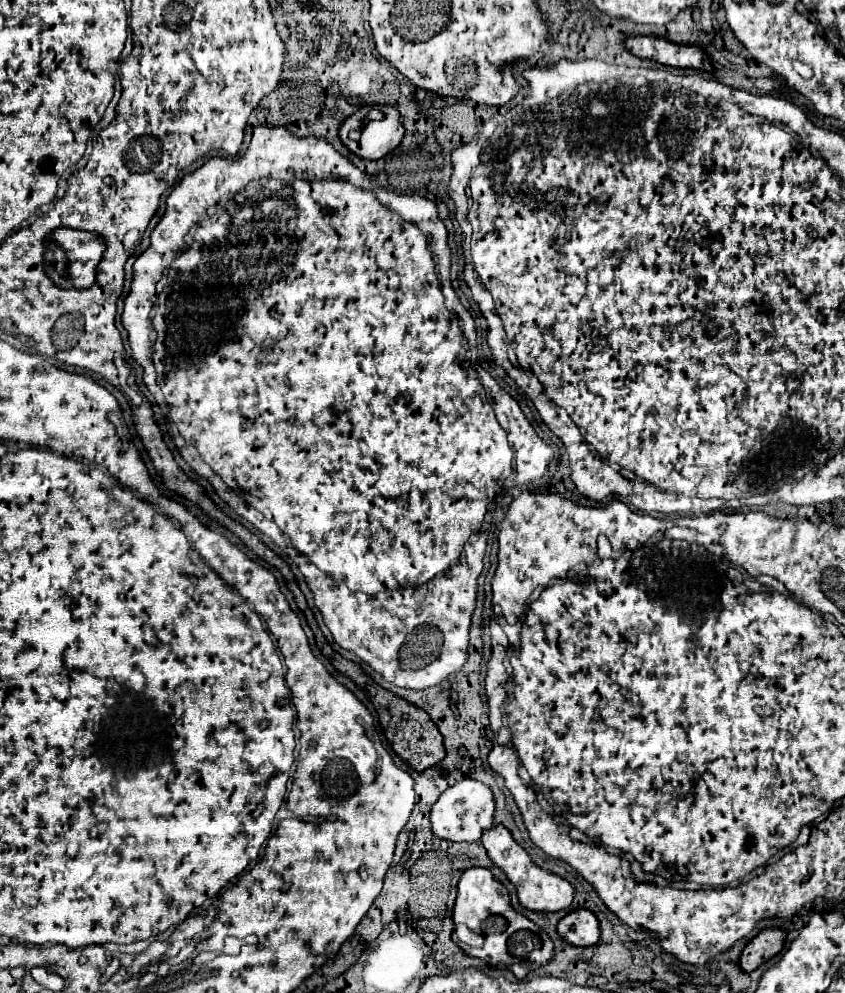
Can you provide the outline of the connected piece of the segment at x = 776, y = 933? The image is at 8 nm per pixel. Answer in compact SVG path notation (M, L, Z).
M777 927L761 929L743 949L739 957L741 969L749 973L749 971L755 971L765 961L769 961L773 955L777 955L783 949L785 937L787 937L785 929L777 929Z

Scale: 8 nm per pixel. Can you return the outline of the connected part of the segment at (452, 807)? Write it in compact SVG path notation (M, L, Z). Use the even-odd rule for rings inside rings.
M463 779L449 787L445 793L441 793L439 801L431 807L431 825L433 833L441 839L475 843L481 841L483 833L493 827L493 815L495 815L495 797L491 789L481 781Z

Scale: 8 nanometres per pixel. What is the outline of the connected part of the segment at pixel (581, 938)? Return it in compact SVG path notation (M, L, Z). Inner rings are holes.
M589 909L569 911L557 925L561 937L577 947L591 947L599 941L601 929L597 917Z

